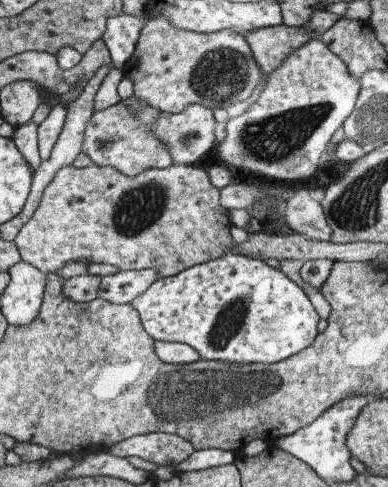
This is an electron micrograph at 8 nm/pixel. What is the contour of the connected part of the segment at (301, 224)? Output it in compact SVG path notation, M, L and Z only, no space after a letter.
M298 189L293 195L284 202L282 217L287 228L310 239L328 241L331 232L323 217L321 205L310 198L308 189Z

